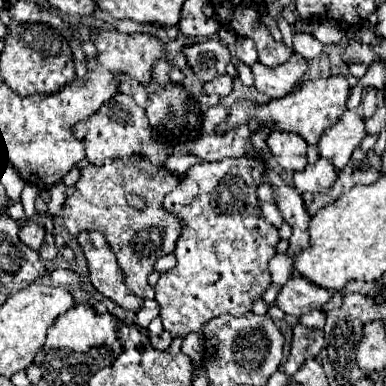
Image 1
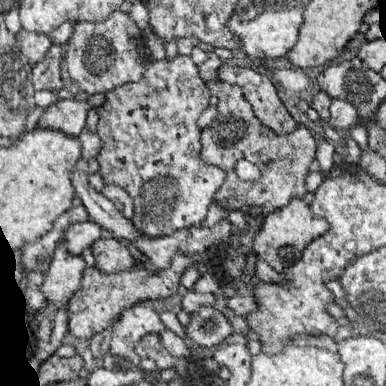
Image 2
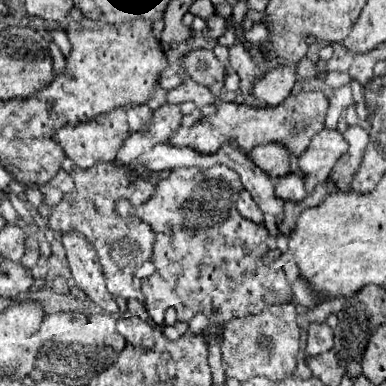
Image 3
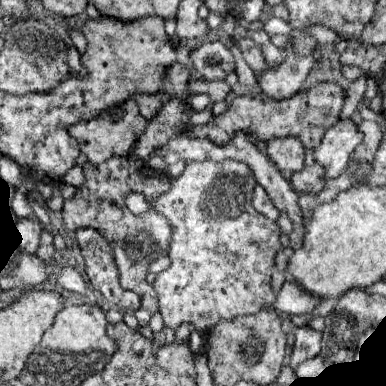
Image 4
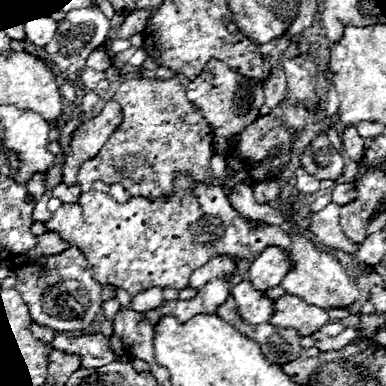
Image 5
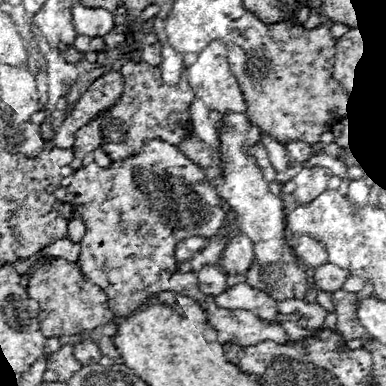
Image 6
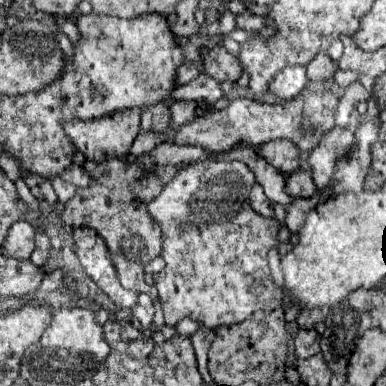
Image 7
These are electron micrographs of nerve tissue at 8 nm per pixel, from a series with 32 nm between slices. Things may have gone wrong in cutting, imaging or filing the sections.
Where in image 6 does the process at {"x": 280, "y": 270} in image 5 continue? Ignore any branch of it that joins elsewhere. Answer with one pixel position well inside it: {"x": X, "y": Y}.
{"x": 236, "y": 257}

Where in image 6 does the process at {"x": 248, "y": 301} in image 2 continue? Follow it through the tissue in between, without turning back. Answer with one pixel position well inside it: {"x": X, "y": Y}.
{"x": 297, "y": 150}

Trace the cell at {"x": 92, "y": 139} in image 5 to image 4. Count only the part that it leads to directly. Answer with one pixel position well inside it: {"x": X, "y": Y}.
{"x": 103, "y": 275}

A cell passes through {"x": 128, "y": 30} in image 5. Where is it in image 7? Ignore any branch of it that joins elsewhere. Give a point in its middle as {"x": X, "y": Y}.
{"x": 12, "y": 168}

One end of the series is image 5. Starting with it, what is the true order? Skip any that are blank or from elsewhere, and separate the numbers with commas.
5, 1, 2, 4, 3, 7, 6

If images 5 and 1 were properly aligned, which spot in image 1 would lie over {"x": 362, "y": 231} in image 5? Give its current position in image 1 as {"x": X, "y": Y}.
{"x": 287, "y": 47}

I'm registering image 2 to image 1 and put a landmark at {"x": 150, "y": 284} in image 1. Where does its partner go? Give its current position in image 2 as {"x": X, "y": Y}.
{"x": 213, "y": 94}

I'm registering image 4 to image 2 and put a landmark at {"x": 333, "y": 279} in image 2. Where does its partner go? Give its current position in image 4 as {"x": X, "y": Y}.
{"x": 78, "y": 76}

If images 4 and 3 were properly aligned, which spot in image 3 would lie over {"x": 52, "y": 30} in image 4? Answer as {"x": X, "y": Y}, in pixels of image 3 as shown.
{"x": 39, "y": 35}

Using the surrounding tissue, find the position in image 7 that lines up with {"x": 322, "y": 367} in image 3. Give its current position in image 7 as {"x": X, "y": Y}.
{"x": 309, "y": 372}

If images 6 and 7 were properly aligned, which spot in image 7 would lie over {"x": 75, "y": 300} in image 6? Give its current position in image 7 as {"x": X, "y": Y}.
{"x": 255, "y": 342}

